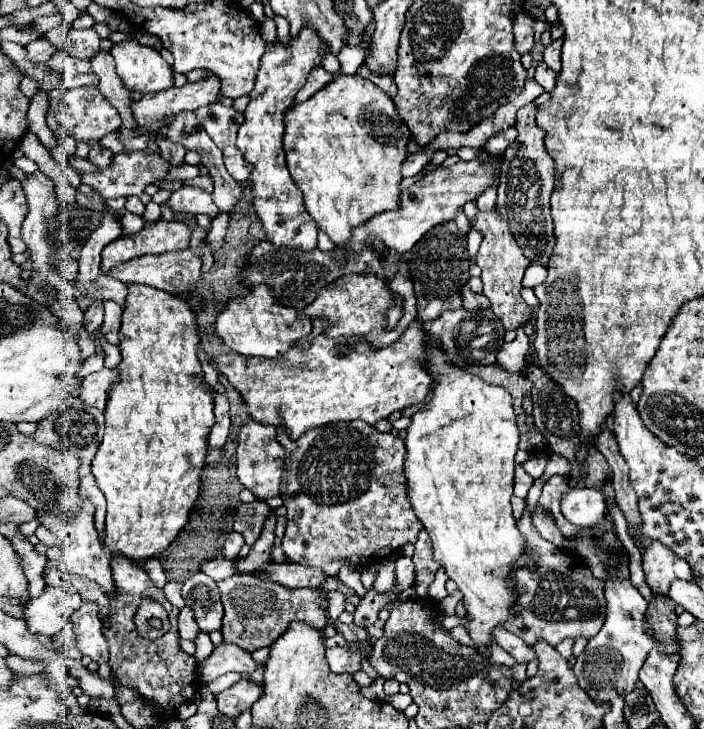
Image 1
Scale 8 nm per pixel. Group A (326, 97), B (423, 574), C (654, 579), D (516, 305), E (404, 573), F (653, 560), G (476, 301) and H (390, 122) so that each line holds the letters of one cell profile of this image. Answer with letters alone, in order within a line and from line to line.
A H
B
C F
D
E
G

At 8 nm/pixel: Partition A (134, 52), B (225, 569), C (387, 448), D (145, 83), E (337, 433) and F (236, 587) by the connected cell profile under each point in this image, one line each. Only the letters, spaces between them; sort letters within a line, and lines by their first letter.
A D
B
C E
F

